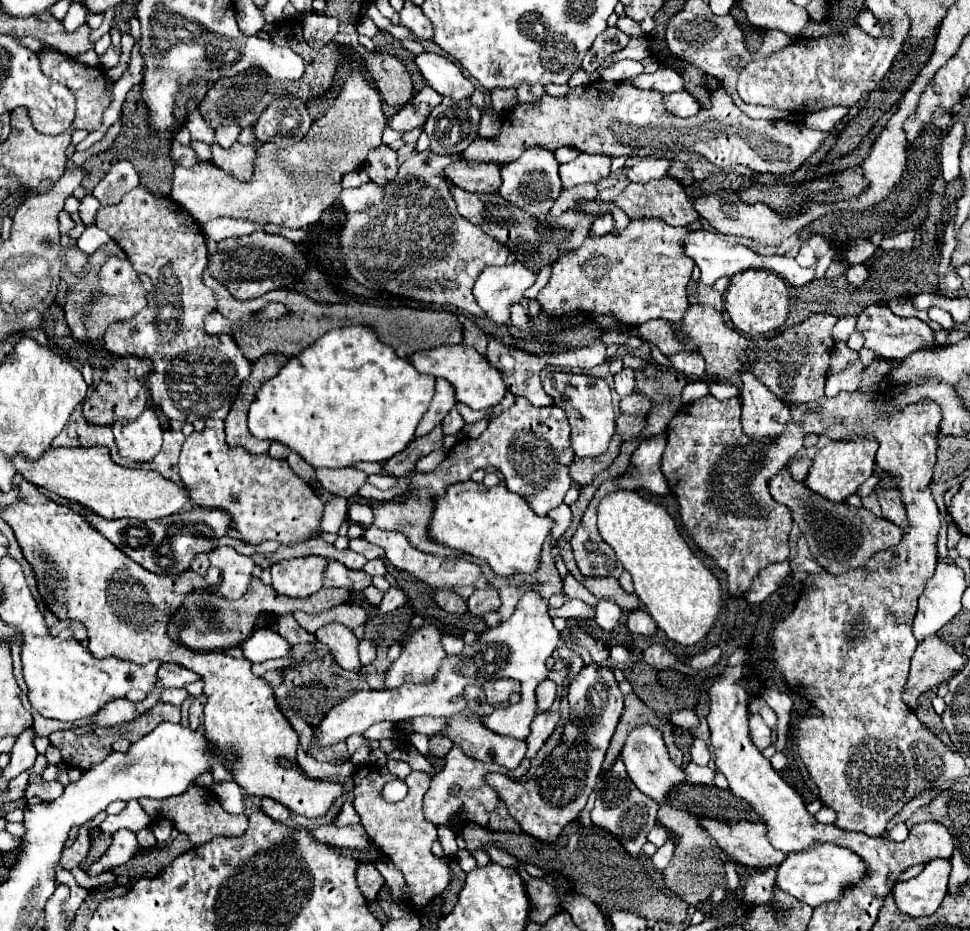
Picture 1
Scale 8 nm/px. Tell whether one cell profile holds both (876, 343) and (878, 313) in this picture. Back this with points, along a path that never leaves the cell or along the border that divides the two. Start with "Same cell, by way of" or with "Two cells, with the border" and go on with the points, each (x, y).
Same cell, by way of (879, 328)

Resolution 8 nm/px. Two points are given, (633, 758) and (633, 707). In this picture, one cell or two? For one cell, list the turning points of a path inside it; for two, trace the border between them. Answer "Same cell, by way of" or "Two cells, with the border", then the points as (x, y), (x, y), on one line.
Two cells, with the border (619, 758), (628, 735), (640, 725), (651, 725), (662, 732), (670, 759), (678, 767), (682, 768)

